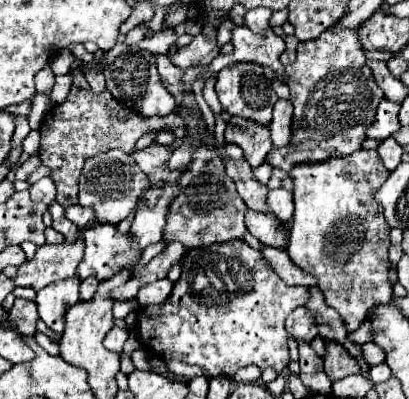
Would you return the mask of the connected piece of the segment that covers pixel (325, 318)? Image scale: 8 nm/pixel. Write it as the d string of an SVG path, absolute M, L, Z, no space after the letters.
M317 286L309 288L309 302L305 304L305 308L313 314L315 318L315 324L317 324L317 330L319 330L319 336L323 340L335 340L335 342L341 342L359 362L361 362L361 370L363 370L363 376L369 378L369 366L363 362L361 358L361 350L359 350L359 344L353 344L353 342L347 342L345 336L343 336L343 322L341 322L341 316L329 308L325 304L325 298L321 294L321 290Z

